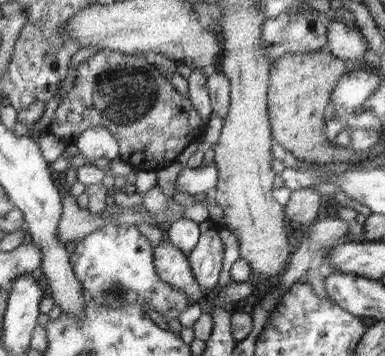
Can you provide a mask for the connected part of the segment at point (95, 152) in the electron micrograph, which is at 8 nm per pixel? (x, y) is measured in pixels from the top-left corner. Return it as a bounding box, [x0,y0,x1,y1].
[74,127,120,164]

